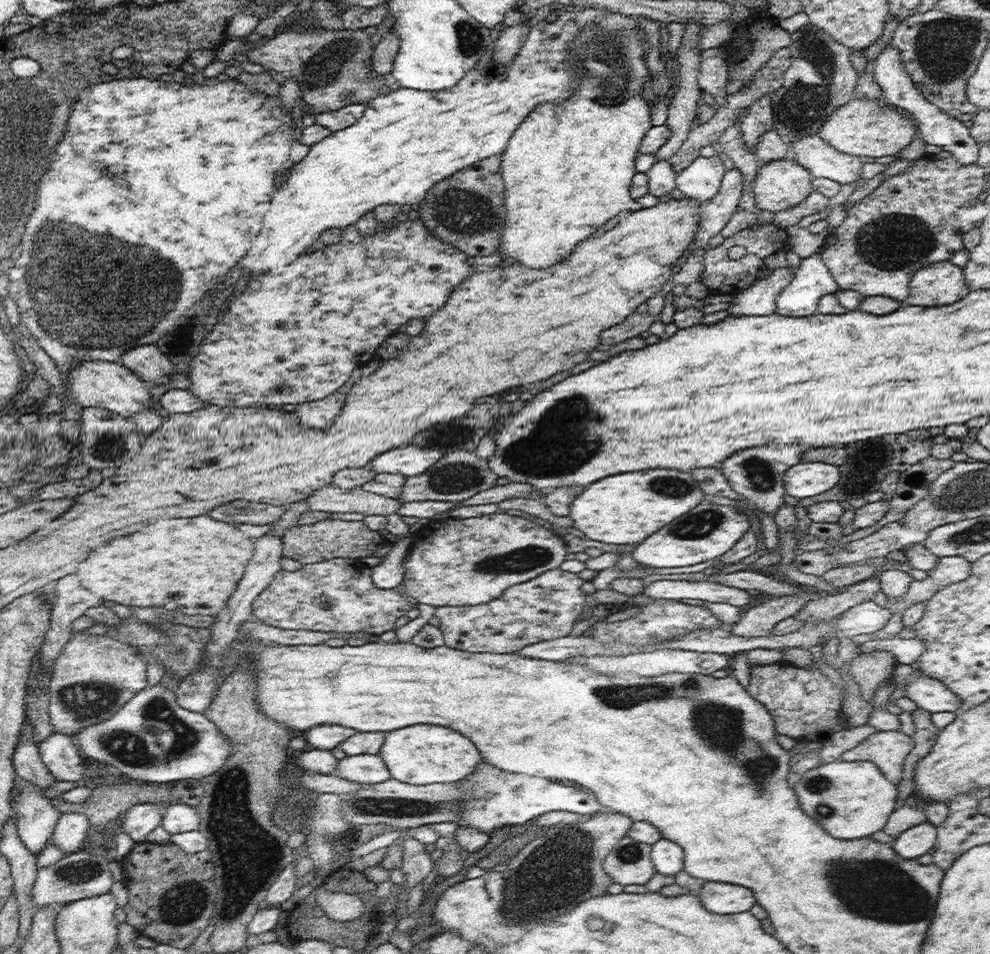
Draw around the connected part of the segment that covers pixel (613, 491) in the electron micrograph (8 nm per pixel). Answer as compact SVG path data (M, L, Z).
M644 470L644 472L624 472L616 476L608 476L590 484L578 498L570 504L569 517L574 522L573 527L582 531L586 538L598 540L608 544L636 545L646 540L650 534L666 526L670 520L687 514L706 496L697 482L692 480L688 472L678 470Z

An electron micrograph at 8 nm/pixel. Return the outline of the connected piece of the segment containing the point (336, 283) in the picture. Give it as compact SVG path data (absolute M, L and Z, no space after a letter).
M410 220L403 223L395 222L389 226L381 227L370 236L362 236L357 226L351 224L349 227L344 227L342 240L338 244L326 245L324 250L312 252L312 254L302 254L300 258L292 260L284 270L276 268L274 272L266 272L266 274L250 280L242 294L230 296L228 312L224 312L224 316L218 320L218 324L212 328L212 332L202 342L200 352L190 361L188 375L192 385L190 385L189 390L194 392L194 395L198 396L198 399L204 401L206 405L214 404L218 407L238 408L279 407L284 404L297 405L322 400L322 398L336 393L340 386L344 385L344 382L350 378L350 374L356 366L362 366L362 364L366 364L374 358L378 346L384 340L388 340L388 336L396 334L396 330L402 330L400 326L405 326L412 318L429 318L429 316L438 312L438 309L446 304L450 293L463 280L470 278L478 269L474 265L468 264L466 260L469 256L465 252L459 251L455 246L432 236L426 226L422 226L422 224L423 222L420 222L420 220L416 220L416 222L410 222Z

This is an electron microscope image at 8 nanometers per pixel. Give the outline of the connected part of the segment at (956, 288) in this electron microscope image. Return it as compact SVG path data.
M949 260L930 263L912 276L908 302L914 306L954 304L962 300L968 290L962 268Z

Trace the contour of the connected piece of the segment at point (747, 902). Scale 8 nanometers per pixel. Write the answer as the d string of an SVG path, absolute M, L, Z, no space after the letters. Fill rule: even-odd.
M706 881L697 895L709 912L733 915L750 911L754 907L756 900L752 894L750 888L742 888L739 884Z

